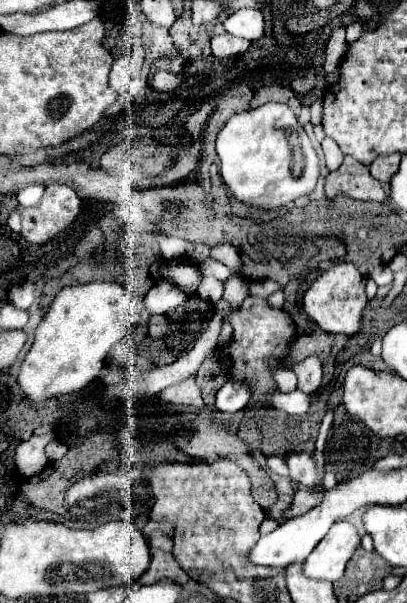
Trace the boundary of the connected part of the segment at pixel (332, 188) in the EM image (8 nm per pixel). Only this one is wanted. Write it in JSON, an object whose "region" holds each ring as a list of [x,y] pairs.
{"region":[[[345,156],[339,170],[329,172],[325,178],[325,196],[333,200],[337,194],[347,194],[355,200],[373,200],[385,202],[387,194],[381,184],[369,174],[367,166],[361,166],[357,160]]]}

